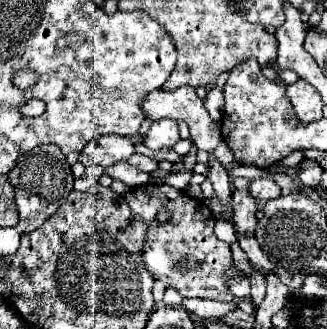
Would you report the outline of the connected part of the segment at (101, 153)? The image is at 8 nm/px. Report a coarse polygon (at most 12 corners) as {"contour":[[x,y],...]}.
{"contour":[[109,134],[79,152],[83,166],[111,166],[129,160],[129,138]]}

